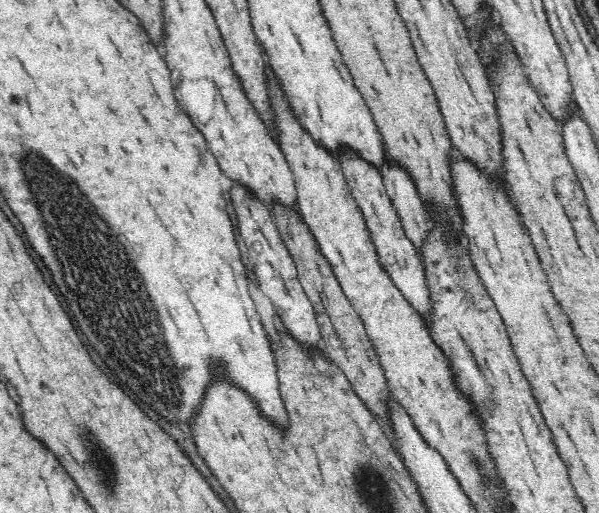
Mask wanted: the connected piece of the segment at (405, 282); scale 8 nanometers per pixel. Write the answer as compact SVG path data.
M347 147L340 151L338 161L349 190L364 216L371 240L377 250L380 265L391 277L394 285L401 291L405 300L409 302L422 320L425 321L425 318L431 314L433 301L431 301L431 295L429 295L429 289L427 289L425 282L422 259L418 255L419 253L417 253L417 248L413 247L413 243L405 236L404 228L395 207L392 205L380 169L375 168L364 158L356 154L355 151L351 151Z

